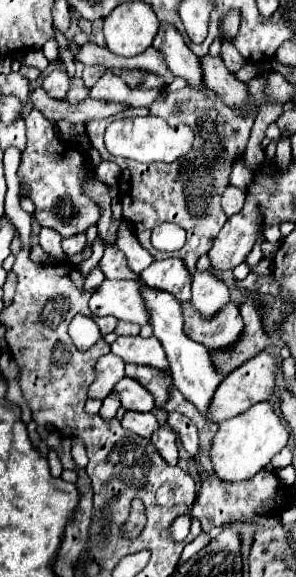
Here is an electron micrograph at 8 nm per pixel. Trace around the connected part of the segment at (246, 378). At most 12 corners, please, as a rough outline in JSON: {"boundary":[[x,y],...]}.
{"boundary":[[263,351],[217,387],[205,419],[237,417],[275,389],[277,357]]}

